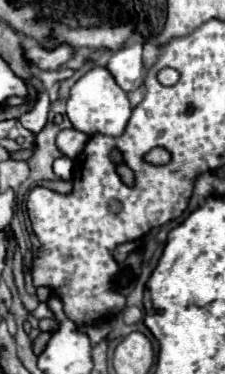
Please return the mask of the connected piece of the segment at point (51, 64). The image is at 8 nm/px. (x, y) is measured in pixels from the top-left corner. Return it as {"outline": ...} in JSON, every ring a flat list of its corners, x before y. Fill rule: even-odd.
{"outline":[[24,39,22,45,26,49,26,59,38,69,58,69,68,59,72,59,74,51,76,51,72,45,66,45,66,43,62,43,54,49,44,49,32,39]]}

